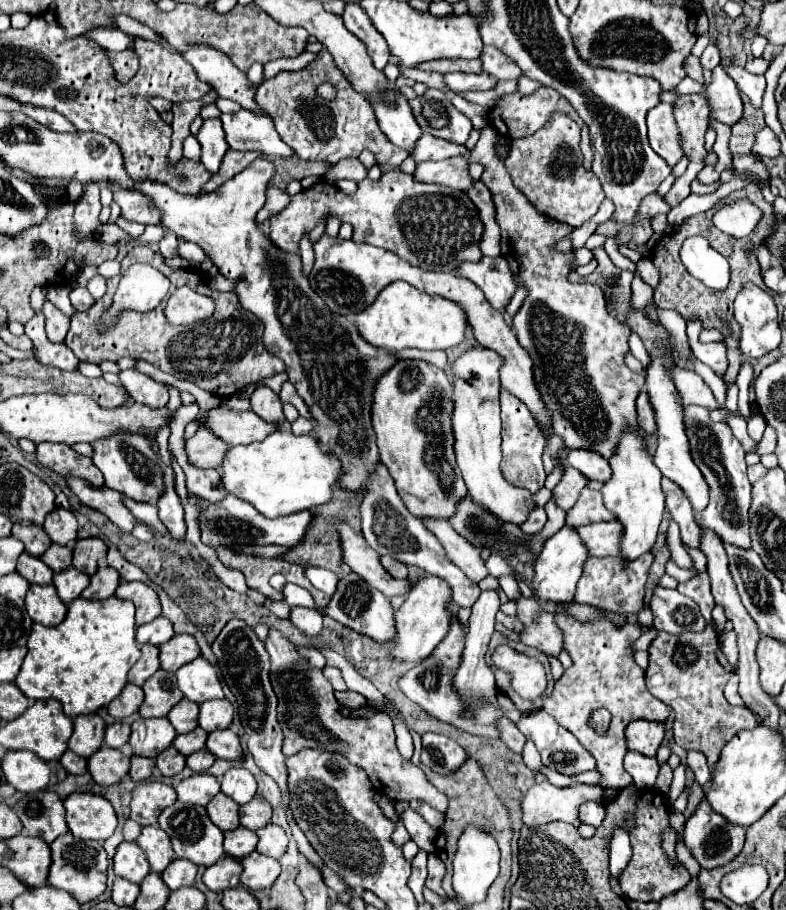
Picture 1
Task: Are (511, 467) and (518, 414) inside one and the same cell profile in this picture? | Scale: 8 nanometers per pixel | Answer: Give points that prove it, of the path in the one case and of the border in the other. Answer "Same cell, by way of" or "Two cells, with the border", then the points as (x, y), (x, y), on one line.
Same cell, by way of (514, 441)

